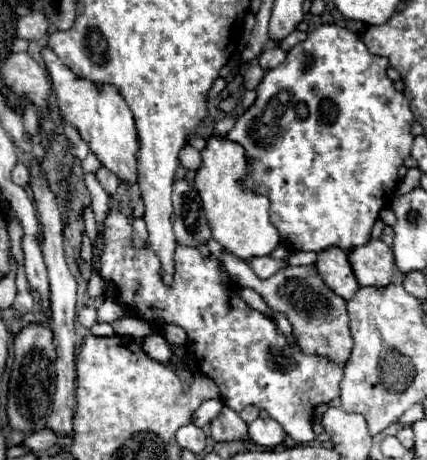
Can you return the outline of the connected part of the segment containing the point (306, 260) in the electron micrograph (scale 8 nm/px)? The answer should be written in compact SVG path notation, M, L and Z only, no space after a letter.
M293 251L289 255L289 265L311 265L317 261L317 253L307 253L307 251Z

